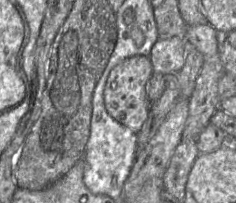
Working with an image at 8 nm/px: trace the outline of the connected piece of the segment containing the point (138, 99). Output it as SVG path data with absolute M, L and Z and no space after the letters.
M135 55L124 59L110 72L104 88L104 105L108 114L120 124L138 133L148 117L150 102L147 97L146 85L153 74L149 56Z

